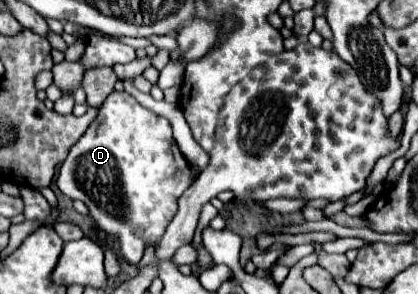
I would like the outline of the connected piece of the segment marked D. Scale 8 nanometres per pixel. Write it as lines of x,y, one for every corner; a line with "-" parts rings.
113,90
99,106
87,132
71,148
57,176
59,190
83,200
91,218
111,236
119,236
121,254
137,264
145,240
157,244
177,212
177,198
191,186
191,168
171,134
171,124
143,108
127,92

